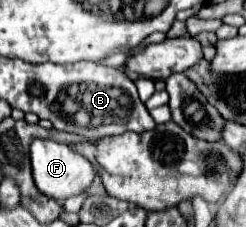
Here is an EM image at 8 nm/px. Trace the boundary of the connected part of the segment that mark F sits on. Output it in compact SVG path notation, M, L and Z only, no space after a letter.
M35 139L31 143L31 167L33 167L33 179L35 179L37 189L45 193L47 197L57 199L61 203L69 199L71 195L85 193L97 175L95 167L69 145L55 143L55 141L43 141L43 139Z

